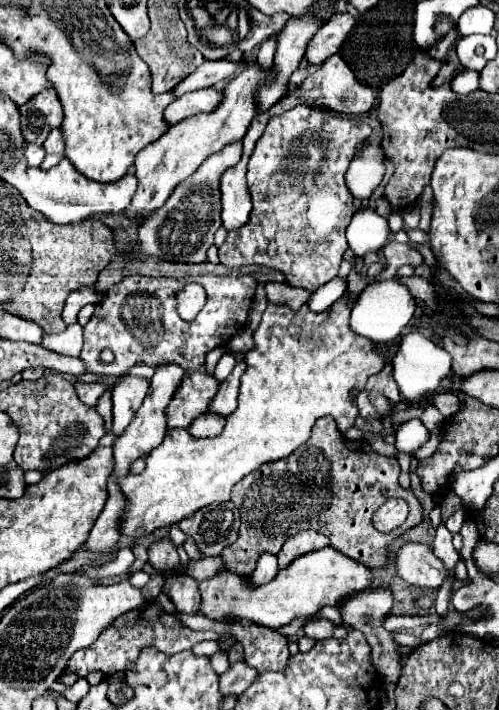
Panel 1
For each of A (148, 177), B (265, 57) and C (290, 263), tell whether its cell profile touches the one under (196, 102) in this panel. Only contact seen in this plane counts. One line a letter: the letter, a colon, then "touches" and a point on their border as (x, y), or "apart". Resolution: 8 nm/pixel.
A: touches (201, 112)
B: apart
C: apart

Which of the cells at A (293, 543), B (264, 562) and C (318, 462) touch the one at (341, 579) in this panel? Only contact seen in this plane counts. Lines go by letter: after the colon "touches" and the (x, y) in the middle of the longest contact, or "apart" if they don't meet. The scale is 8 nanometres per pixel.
A: touches (303, 554)
B: touches (262, 583)
C: touches (350, 557)

